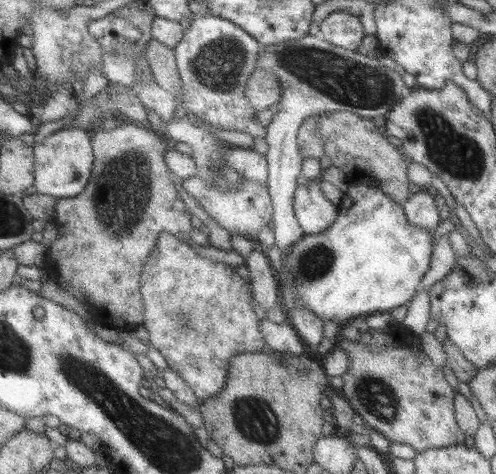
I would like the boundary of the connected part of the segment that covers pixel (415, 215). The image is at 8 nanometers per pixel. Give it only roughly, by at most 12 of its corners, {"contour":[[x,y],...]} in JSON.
{"contour":[[416,190],[402,204],[413,226],[433,232],[440,211],[429,192]]}

